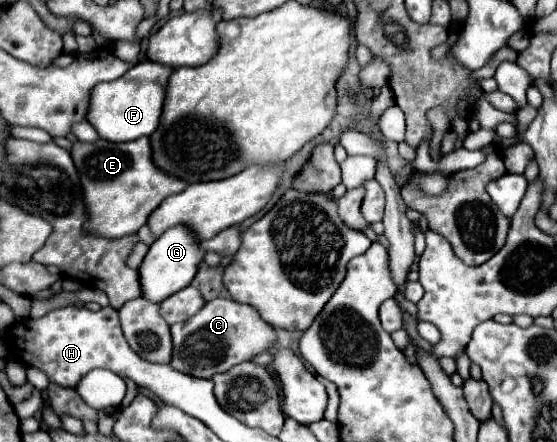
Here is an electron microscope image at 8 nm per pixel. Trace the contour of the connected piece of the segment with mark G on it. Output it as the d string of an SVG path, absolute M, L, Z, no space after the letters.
M183 226L169 228L163 236L155 240L155 244L149 246L149 252L143 258L143 264L139 268L139 284L143 288L143 298L159 304L167 296L189 286L201 260L203 260L203 252L199 250L199 244L189 232L189 228L183 228Z

